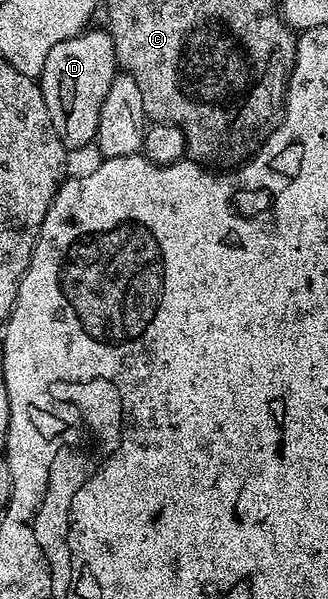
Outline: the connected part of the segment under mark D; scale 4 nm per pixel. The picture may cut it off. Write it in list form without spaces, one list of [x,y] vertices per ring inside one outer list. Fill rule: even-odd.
[[[86,28],[63,43],[55,43],[43,63],[39,78],[51,123],[69,151],[81,149],[84,145],[92,146],[96,142],[99,111],[103,107],[103,99],[107,99],[107,90],[119,72],[111,35],[104,28],[93,28]]]

